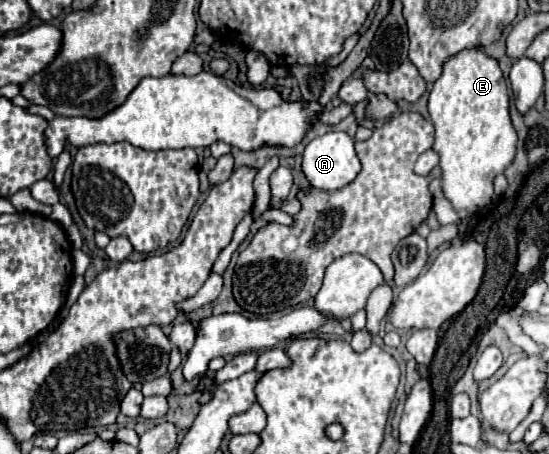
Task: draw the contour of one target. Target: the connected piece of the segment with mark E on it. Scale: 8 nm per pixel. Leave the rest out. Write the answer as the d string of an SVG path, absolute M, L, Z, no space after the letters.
M471 47L451 55L451 59L443 63L441 77L433 83L429 93L429 115L435 125L433 149L441 157L439 167L443 171L441 183L445 197L453 203L455 211L477 213L479 209L489 207L493 201L493 177L511 165L517 145L517 133L509 119L509 91L499 61L489 57L481 47Z

